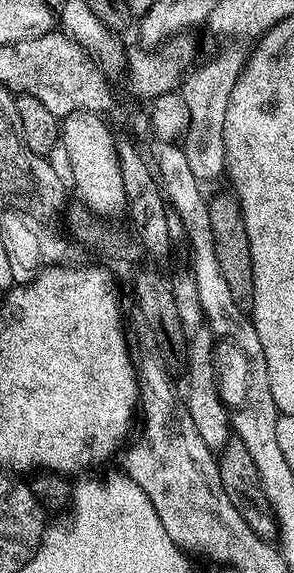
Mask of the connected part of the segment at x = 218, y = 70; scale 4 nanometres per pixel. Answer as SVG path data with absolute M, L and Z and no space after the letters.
M224 54L222 63L213 65L206 61L202 66L195 66L183 80L180 94L189 111L189 126L182 143L185 154L188 155L188 165L198 180L214 179L225 172L226 156L224 155L223 127L227 115L228 99L232 88L241 73L242 61L232 55Z

